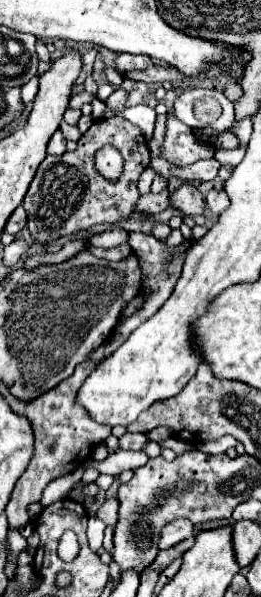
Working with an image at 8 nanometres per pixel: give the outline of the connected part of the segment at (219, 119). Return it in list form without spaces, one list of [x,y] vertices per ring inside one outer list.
[[[186,88],[174,102],[174,114],[190,128],[216,128],[220,132],[234,120],[234,104],[216,90]]]

